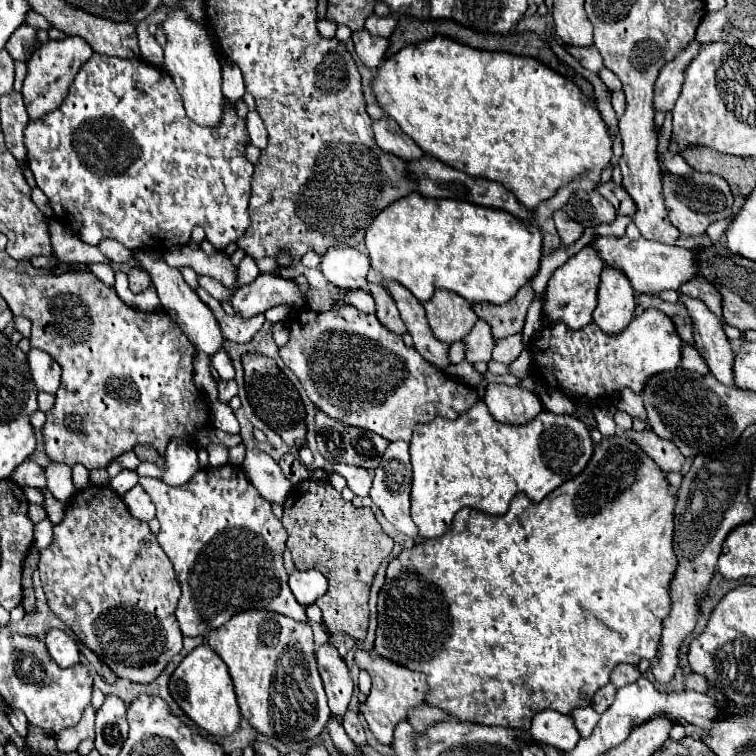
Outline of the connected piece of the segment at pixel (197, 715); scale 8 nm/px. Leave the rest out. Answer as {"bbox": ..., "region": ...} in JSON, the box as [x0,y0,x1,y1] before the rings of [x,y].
{"bbox":[170,644,242,736],"region":[[[200,644],[180,662],[180,666],[174,670],[170,678],[170,694],[178,702],[178,706],[200,728],[208,730],[210,734],[218,734],[218,736],[232,734],[242,720],[228,668],[208,644]]]}

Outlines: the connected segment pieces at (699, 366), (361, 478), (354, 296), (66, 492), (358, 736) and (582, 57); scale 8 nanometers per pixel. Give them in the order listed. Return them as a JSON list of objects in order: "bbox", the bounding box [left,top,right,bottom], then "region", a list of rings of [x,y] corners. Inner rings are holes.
[{"bbox":[680,344,710,374],"region":[[[684,344],[682,346],[682,360],[680,360],[680,366],[684,368],[684,370],[690,370],[690,372],[698,372],[698,374],[708,374],[710,370],[708,370],[708,366],[704,364],[704,358],[696,352],[696,348],[694,346],[690,346],[690,344]]]},{"bbox":[330,464,372,498],"region":[[[334,464],[332,470],[330,470],[330,474],[332,474],[332,472],[344,476],[346,482],[348,482],[348,488],[350,488],[356,496],[360,496],[360,498],[368,496],[368,490],[370,490],[370,484],[372,484],[372,474],[370,474],[368,470],[358,468],[358,466]]]},{"bbox":[344,290,374,314],"region":[[[348,290],[344,294],[346,294],[346,302],[354,304],[360,312],[374,314],[374,298],[368,292],[364,292],[364,290]]]},{"bbox":[46,462,76,504],"region":[[[50,462],[50,466],[46,468],[46,480],[48,480],[48,490],[52,492],[52,496],[64,504],[72,500],[72,496],[76,494],[72,484],[72,472],[70,472],[70,466],[66,464]]]},{"bbox":[342,710,366,744],"region":[[[348,710],[344,716],[342,716],[342,726],[346,730],[346,734],[350,736],[350,740],[354,744],[366,744],[366,736],[364,736],[364,728],[360,724],[360,718],[358,718],[358,712],[356,710]]]},{"bbox":[564,44,604,72],"region":[[[594,44],[588,46],[588,48],[572,48],[572,46],[564,46],[564,48],[566,48],[568,54],[572,54],[588,70],[598,72],[604,66],[602,64],[602,56],[600,56],[600,52],[598,52],[598,48]]]}]

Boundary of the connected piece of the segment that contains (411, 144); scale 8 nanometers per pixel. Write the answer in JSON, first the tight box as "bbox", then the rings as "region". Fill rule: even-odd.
{"bbox":[372,116,424,160],"region":[[[382,116],[380,120],[374,120],[372,130],[374,130],[376,144],[380,148],[384,148],[384,152],[392,152],[402,160],[418,160],[424,154],[424,152],[420,152],[416,142],[400,130],[396,120],[392,120],[388,116]]]}

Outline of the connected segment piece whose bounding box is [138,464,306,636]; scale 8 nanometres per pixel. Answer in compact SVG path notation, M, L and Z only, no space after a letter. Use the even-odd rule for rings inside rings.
M230 464L220 468L202 468L182 486L170 486L156 478L140 478L138 484L156 506L156 518L160 520L160 532L156 538L160 548L172 560L182 588L176 620L184 636L206 636L208 632L224 626L232 614L242 610L270 610L306 622L306 612L292 596L288 574L282 564L288 534L282 522L272 514L270 502L248 482L242 468Z

